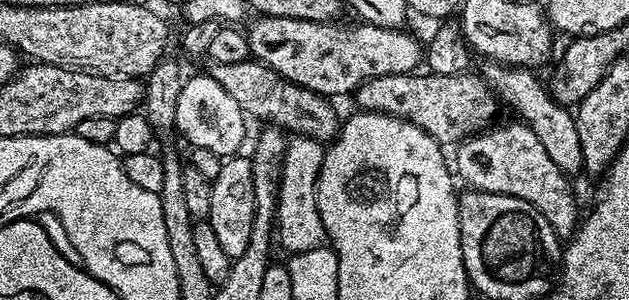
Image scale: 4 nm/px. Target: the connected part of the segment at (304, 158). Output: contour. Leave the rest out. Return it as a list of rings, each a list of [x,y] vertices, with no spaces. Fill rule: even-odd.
[[[315,136],[287,138],[283,152],[282,168],[278,173],[278,200],[276,203],[275,228],[278,241],[290,252],[301,254],[325,240],[324,224],[316,206],[316,179],[320,164],[324,161],[325,146],[315,141]]]

